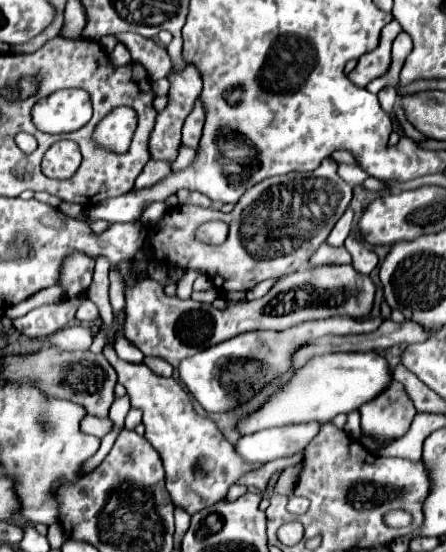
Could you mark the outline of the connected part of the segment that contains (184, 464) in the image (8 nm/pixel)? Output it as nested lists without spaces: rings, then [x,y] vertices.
[[[111,345],[103,347],[103,355],[117,371],[119,383],[127,389],[131,407],[143,411],[145,439],[159,451],[163,459],[163,467],[167,471],[167,491],[173,503],[183,507],[189,515],[195,515],[203,507],[211,507],[211,503],[225,499],[227,489],[243,473],[261,467],[245,463],[235,453],[233,445],[221,435],[217,425],[193,411],[189,395],[175,379],[155,375],[145,363],[127,363],[119,359]]]

